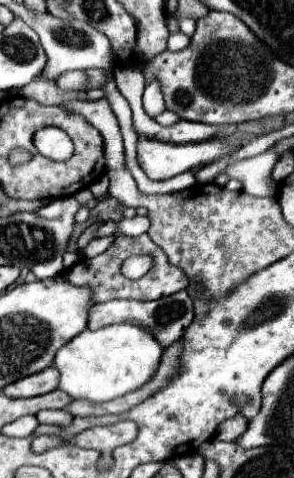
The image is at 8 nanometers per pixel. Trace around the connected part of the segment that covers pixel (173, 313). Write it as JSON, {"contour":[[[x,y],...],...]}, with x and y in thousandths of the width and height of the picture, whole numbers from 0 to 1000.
{"contour":[[[605,609],[592,617],[531,626],[531,630],[456,630],[456,626],[415,626],[415,630],[361,630],[361,634],[327,634],[313,638],[299,655],[299,688],[340,688],[361,680],[388,676],[456,676],[497,688],[531,705],[531,713],[551,726],[578,726],[592,713],[605,713],[633,684],[660,667],[660,634],[633,609]]]}

